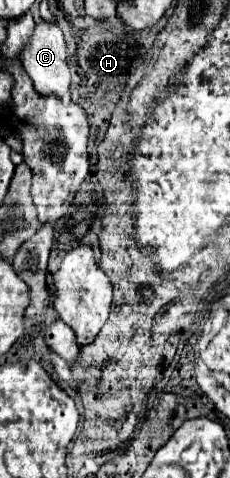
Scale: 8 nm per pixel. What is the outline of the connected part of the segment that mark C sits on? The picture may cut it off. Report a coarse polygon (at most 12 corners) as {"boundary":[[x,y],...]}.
{"boundary":[[56,21],[34,27],[18,55],[40,95],[66,97],[70,71]]}

